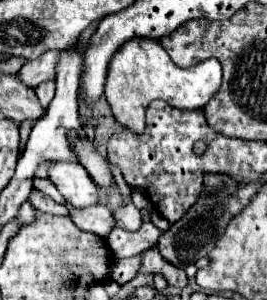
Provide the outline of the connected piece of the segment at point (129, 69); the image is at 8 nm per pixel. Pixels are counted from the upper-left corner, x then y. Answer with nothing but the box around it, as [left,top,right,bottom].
[105,39,221,133]

